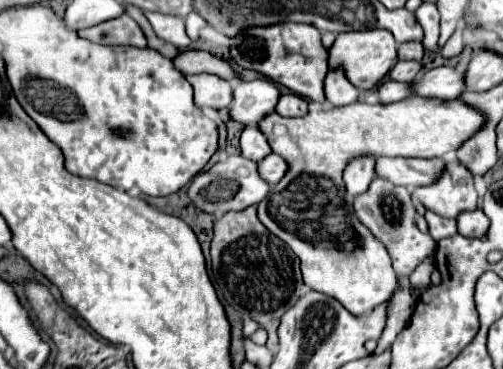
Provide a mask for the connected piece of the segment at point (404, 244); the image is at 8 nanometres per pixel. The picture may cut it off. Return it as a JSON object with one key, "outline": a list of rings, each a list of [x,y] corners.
{"outline":[[[375,177],[367,189],[367,193],[361,193],[355,197],[355,213],[357,217],[361,219],[361,223],[387,247],[391,259],[393,259],[393,269],[397,271],[397,275],[407,281],[407,277],[411,275],[411,271],[423,261],[427,259],[429,255],[435,253],[435,247],[437,243],[421,233],[417,227],[415,227],[415,207],[411,203],[411,195],[405,187],[399,187],[399,185],[393,185],[391,181],[387,179],[381,179],[381,177]]]}

